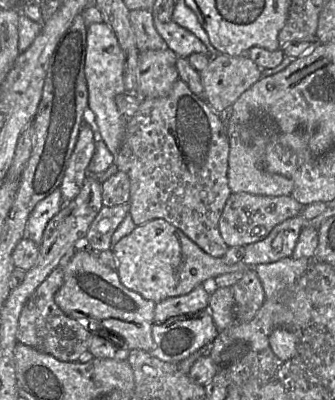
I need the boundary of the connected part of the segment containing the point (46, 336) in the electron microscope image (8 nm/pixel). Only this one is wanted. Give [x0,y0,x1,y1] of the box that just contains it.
[16,265,93,362]

